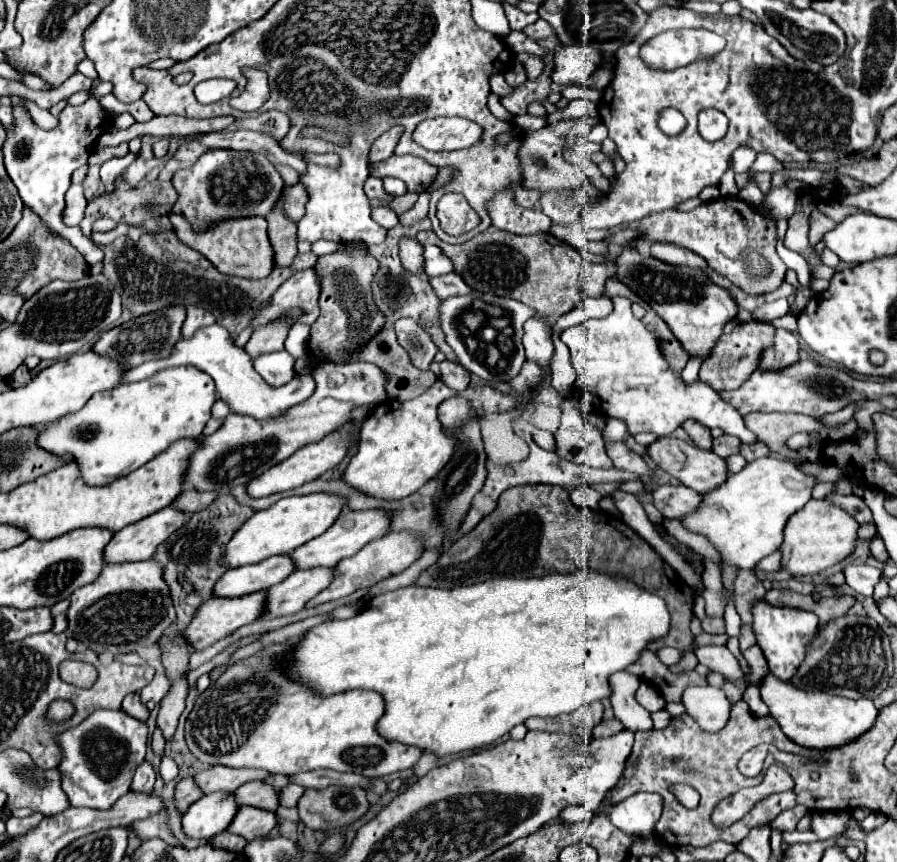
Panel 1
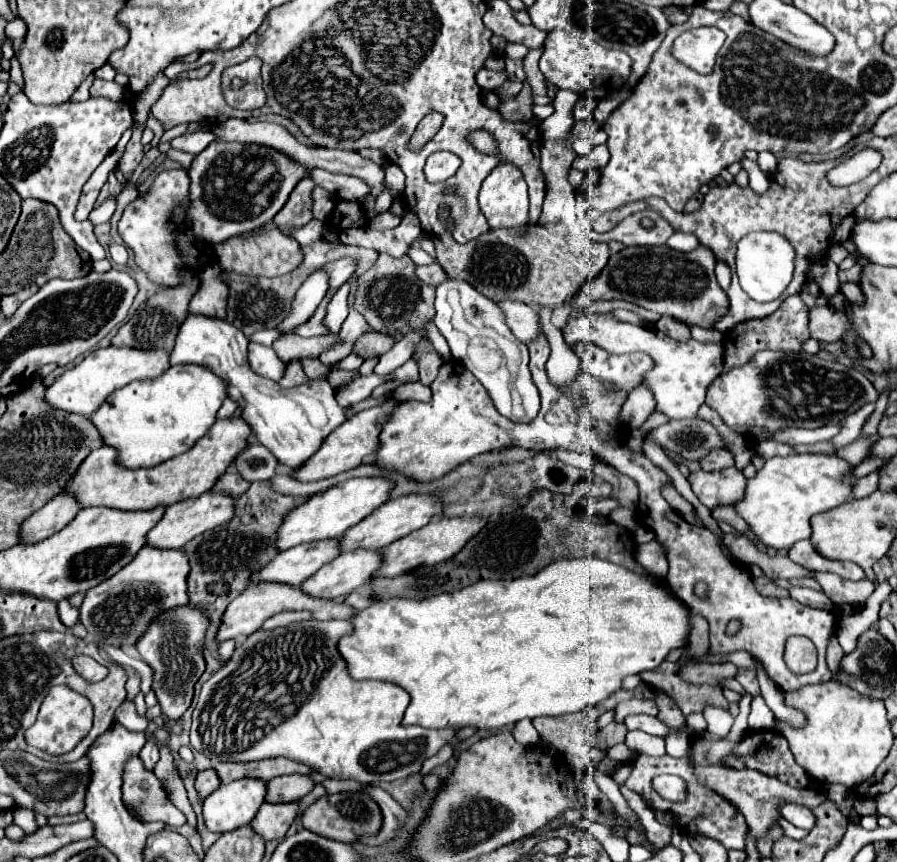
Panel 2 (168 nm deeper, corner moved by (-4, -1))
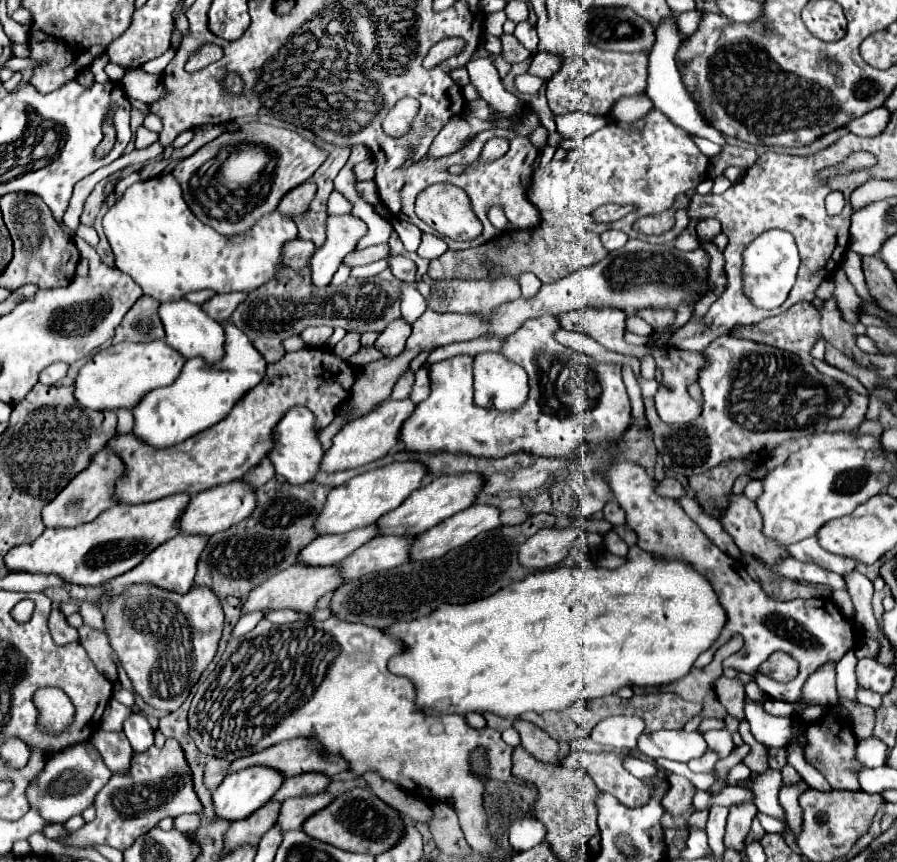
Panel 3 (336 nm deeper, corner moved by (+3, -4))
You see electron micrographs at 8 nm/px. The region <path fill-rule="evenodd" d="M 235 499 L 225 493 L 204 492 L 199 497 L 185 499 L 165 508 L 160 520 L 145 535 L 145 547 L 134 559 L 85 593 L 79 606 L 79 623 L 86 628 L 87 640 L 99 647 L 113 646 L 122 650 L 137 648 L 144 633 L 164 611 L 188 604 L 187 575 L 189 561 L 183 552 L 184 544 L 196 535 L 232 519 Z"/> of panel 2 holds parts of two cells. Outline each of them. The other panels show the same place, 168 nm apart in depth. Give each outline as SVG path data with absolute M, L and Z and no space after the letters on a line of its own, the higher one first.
M204 492L199 497L185 499L165 508L160 520L145 535L145 546L156 549L181 549L196 535L201 535L213 527L222 526L232 519L235 499L225 493Z
M142 547L128 565L85 593L79 606L79 623L88 631L86 639L99 647L120 647L124 651L130 647L137 648L144 633L164 611L188 604L189 572L189 561L183 548L162 550Z

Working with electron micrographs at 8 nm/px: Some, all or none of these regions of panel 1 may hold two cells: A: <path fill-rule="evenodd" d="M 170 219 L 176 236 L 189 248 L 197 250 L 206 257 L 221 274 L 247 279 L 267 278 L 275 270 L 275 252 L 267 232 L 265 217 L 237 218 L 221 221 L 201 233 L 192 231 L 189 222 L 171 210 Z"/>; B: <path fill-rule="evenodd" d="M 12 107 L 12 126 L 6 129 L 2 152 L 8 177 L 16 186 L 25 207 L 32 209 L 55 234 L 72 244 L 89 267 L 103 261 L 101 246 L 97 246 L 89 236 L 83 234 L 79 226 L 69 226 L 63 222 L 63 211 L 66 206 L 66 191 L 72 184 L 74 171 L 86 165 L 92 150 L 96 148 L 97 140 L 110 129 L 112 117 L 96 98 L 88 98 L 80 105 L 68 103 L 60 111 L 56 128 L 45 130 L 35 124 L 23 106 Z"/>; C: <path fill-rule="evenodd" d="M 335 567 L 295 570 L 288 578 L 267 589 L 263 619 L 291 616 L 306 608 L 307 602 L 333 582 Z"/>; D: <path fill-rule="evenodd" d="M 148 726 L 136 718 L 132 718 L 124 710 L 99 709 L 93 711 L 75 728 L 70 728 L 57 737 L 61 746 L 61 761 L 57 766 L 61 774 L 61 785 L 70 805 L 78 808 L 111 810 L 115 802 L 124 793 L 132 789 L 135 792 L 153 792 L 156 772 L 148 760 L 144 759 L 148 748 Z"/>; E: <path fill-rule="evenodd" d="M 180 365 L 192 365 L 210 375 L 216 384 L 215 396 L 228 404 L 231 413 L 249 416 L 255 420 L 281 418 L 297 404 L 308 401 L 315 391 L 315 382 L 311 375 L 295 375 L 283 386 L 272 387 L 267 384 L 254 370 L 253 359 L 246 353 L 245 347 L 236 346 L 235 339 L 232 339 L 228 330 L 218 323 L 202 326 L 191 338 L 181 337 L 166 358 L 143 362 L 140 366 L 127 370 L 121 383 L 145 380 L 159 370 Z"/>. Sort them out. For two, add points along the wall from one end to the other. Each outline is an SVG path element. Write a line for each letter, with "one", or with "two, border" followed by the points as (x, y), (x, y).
A: one
B: one
C: one
D: two, border (145, 759), (135, 768), (132, 774), (131, 788)
E: one

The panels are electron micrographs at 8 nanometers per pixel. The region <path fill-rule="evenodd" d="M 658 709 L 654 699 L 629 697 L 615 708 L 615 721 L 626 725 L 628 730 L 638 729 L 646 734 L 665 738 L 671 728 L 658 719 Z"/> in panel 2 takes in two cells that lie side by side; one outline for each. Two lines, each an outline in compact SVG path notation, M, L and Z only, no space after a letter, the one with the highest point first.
M629 697L623 700L621 703L618 703L615 708L615 721L617 723L623 723L624 718L627 715L632 714L646 714L650 716L658 715L658 705L654 699L638 699Z
M632 714L624 718L623 724L628 730L639 730L644 733L649 733L652 736L659 736L665 738L666 734L671 732L665 723L662 723L657 716L650 716L646 714Z

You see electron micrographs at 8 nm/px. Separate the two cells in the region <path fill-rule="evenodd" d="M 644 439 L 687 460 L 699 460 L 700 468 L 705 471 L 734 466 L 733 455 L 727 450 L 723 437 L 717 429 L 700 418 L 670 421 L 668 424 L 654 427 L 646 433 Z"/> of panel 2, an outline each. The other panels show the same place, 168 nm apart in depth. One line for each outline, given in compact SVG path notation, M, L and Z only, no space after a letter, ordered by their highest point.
M700 418L670 421L654 427L644 438L687 460L699 460L714 448L725 448L718 430Z
M714 448L708 454L699 459L701 469L705 471L714 471L734 466L734 459L730 450L727 448Z

